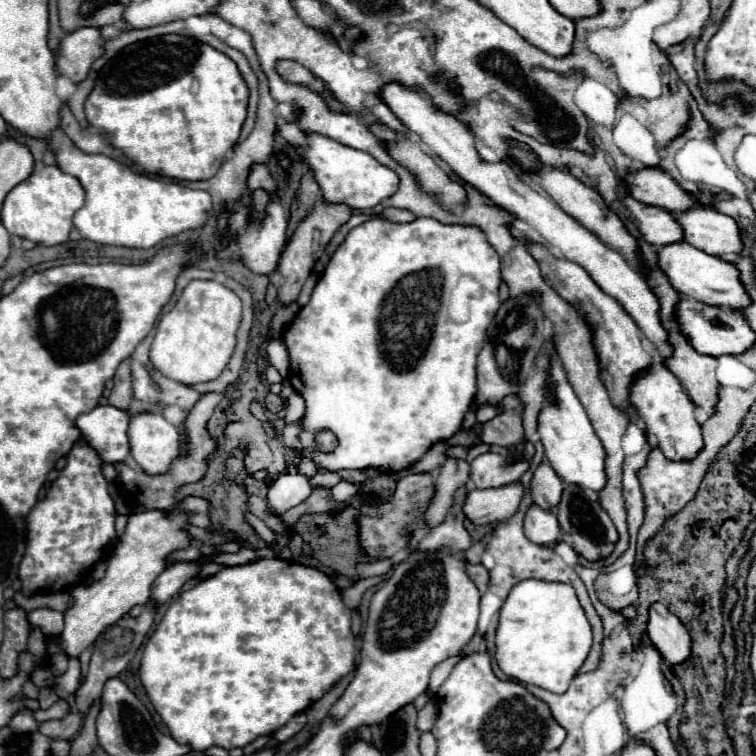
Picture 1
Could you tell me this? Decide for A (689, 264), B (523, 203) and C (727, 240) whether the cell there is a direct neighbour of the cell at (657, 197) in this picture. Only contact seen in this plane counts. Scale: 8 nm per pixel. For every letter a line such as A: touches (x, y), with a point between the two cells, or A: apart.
A: apart
B: apart
C: touches (687, 209)

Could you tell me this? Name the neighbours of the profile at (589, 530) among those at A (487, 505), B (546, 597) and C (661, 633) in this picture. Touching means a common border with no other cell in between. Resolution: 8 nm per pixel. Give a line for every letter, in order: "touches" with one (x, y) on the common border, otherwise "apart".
A: apart
B: apart
C: apart

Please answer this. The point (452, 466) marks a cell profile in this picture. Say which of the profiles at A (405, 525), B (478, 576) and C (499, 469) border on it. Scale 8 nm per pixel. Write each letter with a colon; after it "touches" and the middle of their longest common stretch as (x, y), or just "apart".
A: touches (430, 503)
B: apart
C: touches (469, 474)

